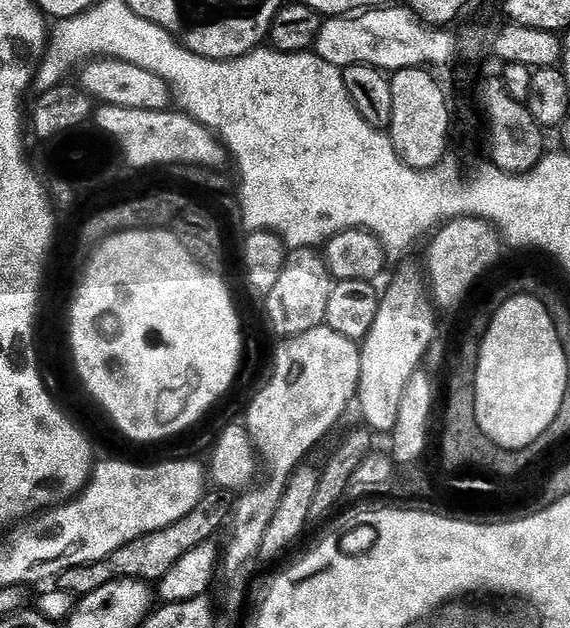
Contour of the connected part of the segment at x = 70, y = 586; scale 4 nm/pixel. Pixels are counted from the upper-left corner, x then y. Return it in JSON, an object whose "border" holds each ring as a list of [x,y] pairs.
{"border":[[[207,491],[202,503],[196,505],[184,518],[180,518],[180,522],[170,524],[147,536],[136,538],[120,546],[120,550],[116,550],[112,555],[105,556],[104,559],[94,564],[64,570],[56,578],[57,591],[67,592],[75,598],[81,598],[92,594],[92,590],[100,590],[100,586],[113,580],[144,580],[147,582],[162,580],[164,574],[168,574],[168,570],[172,570],[172,566],[176,566],[176,562],[180,562],[180,558],[188,554],[188,550],[213,541],[215,539],[213,536],[217,532],[219,535],[228,515],[228,504],[225,504],[217,495],[221,496],[217,491]]]}

